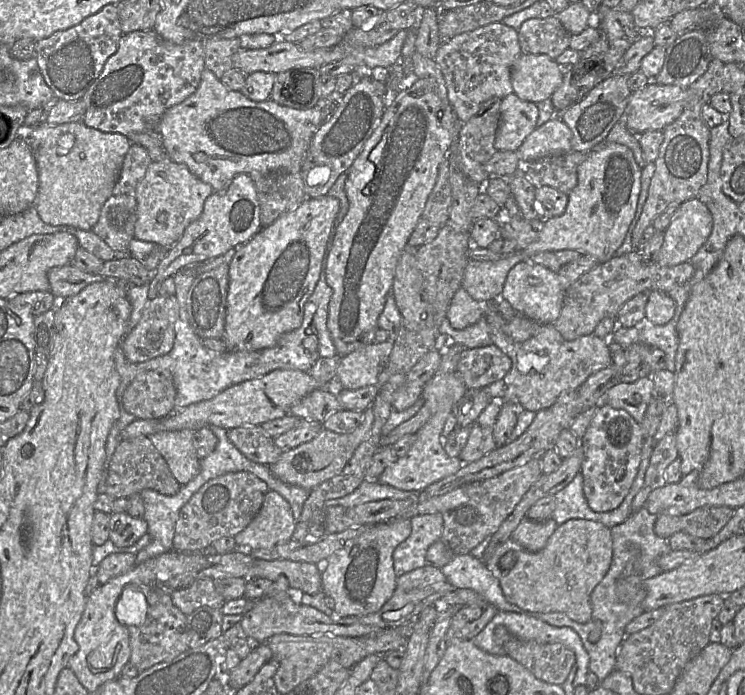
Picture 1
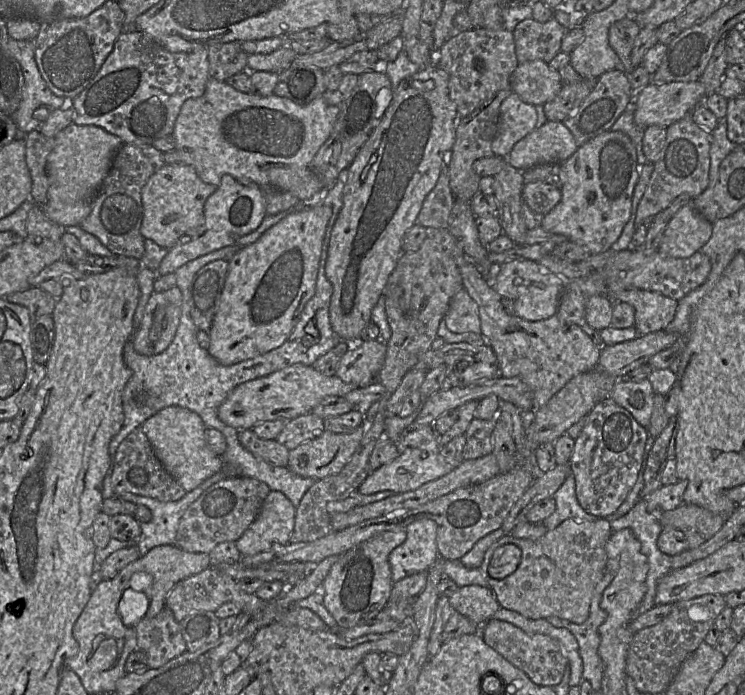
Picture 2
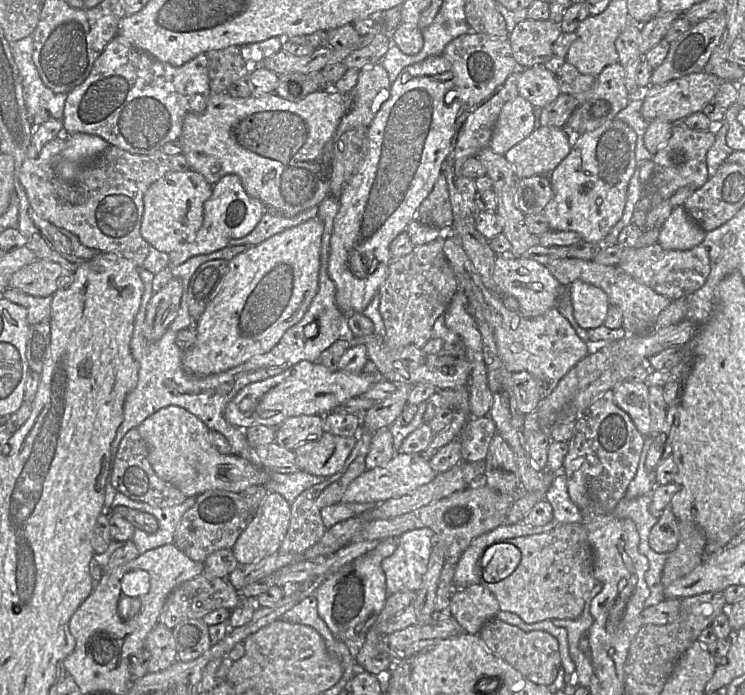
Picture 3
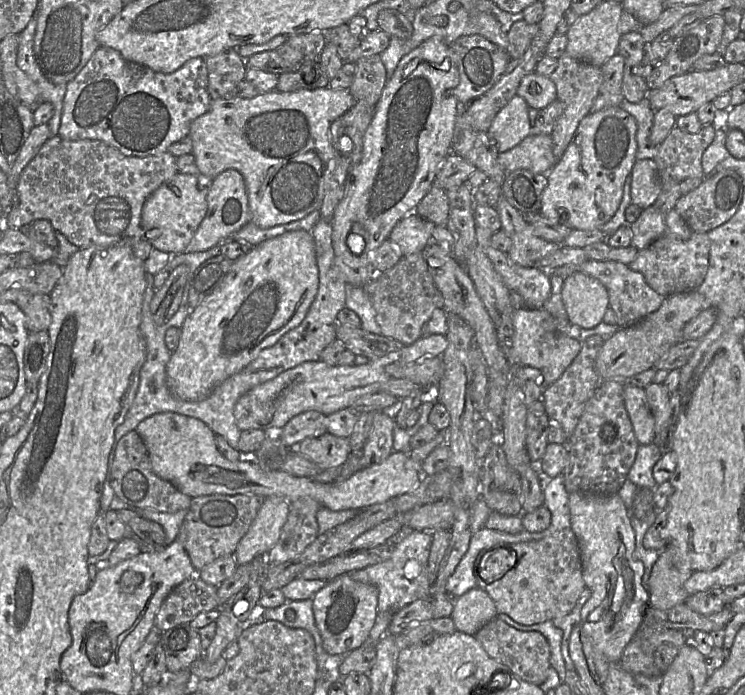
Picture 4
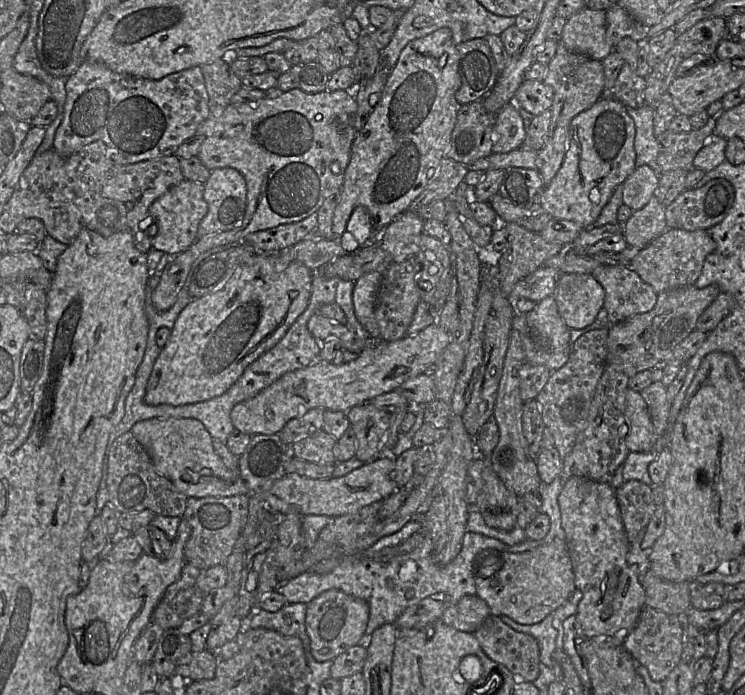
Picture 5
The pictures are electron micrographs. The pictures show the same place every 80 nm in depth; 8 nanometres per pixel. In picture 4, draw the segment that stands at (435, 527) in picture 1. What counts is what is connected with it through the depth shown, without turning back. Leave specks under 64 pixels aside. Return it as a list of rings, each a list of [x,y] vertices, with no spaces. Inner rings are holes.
[[[404,526],[385,542],[385,545],[395,545],[388,560],[347,574],[355,581],[376,586],[379,591],[378,613],[390,612],[394,615],[416,600],[431,599],[432,584],[428,577],[428,558],[432,540],[429,531],[413,530],[411,527]]]

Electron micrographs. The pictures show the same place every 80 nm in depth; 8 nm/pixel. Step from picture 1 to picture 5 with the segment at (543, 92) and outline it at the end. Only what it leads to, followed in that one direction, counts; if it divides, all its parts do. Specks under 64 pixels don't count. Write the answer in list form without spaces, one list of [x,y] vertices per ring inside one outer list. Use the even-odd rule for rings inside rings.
[[[524,80],[514,96],[514,102],[518,107],[535,116],[550,109],[553,101],[554,89],[537,80]]]

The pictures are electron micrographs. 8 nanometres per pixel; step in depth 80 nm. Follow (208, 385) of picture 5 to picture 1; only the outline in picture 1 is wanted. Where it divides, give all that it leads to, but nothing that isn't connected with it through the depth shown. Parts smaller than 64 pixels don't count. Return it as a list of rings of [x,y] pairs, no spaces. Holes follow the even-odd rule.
[[[331,196],[306,198],[297,208],[281,215],[273,224],[262,227],[248,242],[235,249],[228,264],[229,285],[226,317],[221,339],[227,351],[256,351],[276,345],[283,334],[300,327],[304,306],[320,278],[322,261],[340,202]]]

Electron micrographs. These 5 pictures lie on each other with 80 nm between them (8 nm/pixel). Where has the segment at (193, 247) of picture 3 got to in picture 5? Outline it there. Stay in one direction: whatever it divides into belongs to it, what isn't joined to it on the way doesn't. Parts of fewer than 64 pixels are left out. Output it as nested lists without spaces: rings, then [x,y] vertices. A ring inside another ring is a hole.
[[[234,168],[212,170],[204,187],[208,213],[198,227],[198,239],[237,227],[247,207],[246,181]]]

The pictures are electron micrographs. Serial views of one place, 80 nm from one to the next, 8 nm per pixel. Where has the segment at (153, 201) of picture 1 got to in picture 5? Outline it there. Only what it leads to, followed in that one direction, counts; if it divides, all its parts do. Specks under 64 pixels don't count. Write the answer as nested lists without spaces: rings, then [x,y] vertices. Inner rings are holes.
[[[184,179],[150,205],[149,213],[158,226],[158,233],[152,239],[152,249],[174,257],[194,244],[198,239],[198,227],[208,213],[204,190],[204,184]]]

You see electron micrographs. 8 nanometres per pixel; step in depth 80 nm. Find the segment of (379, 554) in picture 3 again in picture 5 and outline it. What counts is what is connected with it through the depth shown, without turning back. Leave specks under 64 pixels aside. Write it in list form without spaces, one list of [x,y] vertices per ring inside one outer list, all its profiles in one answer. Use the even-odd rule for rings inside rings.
[[[331,589],[321,593],[307,605],[305,629],[310,639],[310,652],[318,662],[333,660],[348,648],[360,644],[369,620],[365,600]]]

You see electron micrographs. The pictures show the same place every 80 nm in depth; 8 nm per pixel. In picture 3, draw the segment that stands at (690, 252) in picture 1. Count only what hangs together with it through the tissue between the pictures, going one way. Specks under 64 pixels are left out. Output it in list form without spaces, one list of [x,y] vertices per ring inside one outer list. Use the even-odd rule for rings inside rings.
[[[678,206],[660,229],[658,243],[666,250],[690,250],[703,243],[706,233]]]

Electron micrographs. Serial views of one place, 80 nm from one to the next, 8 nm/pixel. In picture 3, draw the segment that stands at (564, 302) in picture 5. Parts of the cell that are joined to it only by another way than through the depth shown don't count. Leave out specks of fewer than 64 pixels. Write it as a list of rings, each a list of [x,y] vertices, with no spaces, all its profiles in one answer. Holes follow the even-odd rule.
[[[576,280],[566,290],[574,318],[580,327],[590,330],[604,325],[611,304],[602,289]]]

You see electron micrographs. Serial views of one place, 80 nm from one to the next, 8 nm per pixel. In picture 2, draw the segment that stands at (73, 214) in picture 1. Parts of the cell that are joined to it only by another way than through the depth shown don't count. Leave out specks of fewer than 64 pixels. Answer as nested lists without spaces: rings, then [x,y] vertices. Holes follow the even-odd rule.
[[[71,123],[58,132],[46,161],[48,191],[42,207],[44,214],[58,225],[79,226],[90,214],[92,201],[122,145],[120,138],[93,125]]]

